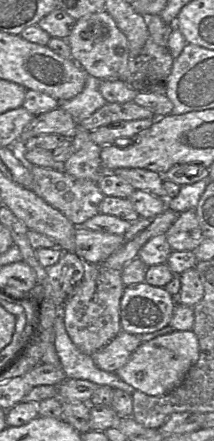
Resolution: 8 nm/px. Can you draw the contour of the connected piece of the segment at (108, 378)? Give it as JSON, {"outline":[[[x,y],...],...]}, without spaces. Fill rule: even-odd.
{"outline":[[[60,313],[54,321],[55,348],[67,379],[88,380],[98,386],[110,386],[132,395],[135,389],[121,380],[115,372],[101,370],[93,357],[83,354],[70,339]]]}

